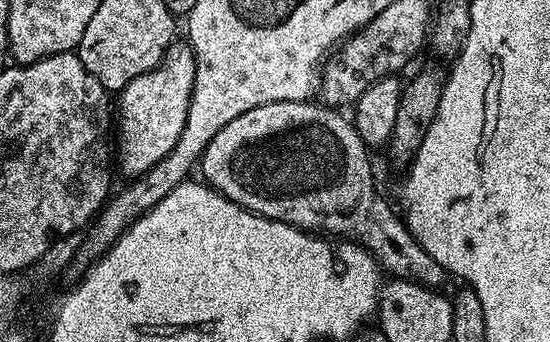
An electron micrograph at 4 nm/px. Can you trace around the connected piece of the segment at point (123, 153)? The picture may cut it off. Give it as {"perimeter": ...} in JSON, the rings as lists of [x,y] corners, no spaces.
{"perimeter":[[[175,42],[155,68],[148,70],[148,74],[140,74],[140,78],[132,78],[117,93],[116,164],[127,172],[127,177],[143,176],[176,146],[176,138],[184,130],[184,118],[188,118],[195,78],[194,51],[189,43]]]}

